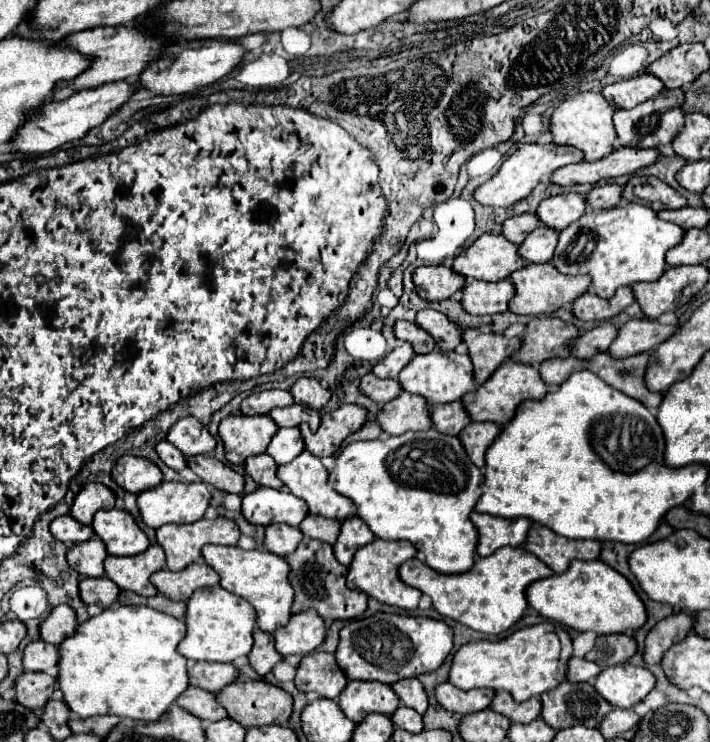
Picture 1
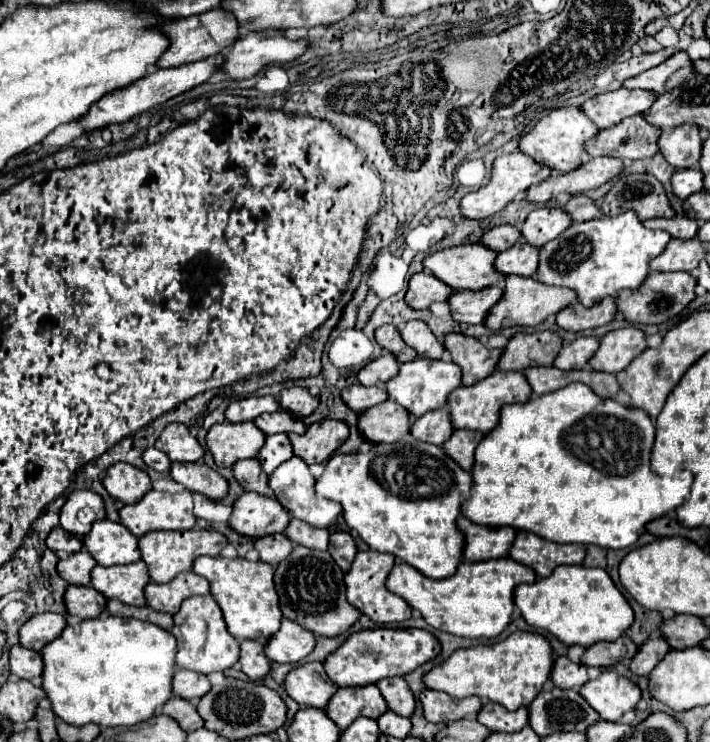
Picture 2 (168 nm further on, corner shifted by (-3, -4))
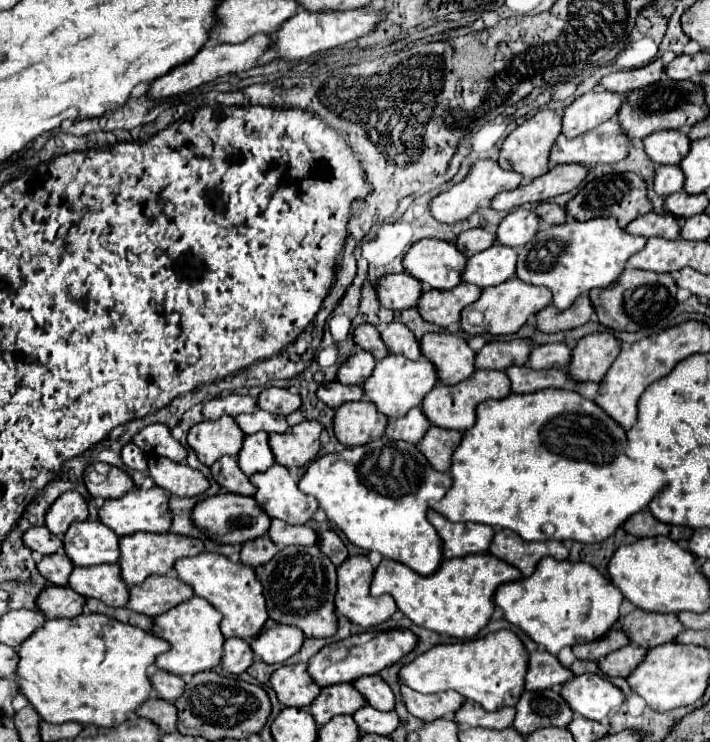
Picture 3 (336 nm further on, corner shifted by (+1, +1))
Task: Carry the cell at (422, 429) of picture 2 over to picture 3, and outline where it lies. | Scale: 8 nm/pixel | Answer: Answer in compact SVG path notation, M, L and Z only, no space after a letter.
M414 408L402 418L396 418L396 420L390 418L386 424L384 436L392 438L392 440L404 440L404 442L418 444L418 440L422 440L422 434L428 428L430 428L430 422L426 422L422 410Z

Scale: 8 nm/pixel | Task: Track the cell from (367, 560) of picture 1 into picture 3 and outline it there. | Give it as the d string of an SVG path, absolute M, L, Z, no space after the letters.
M350 556L338 568L338 590L336 590L336 596L334 596L336 614L346 616L352 624L362 626L362 628L382 624L396 612L394 598L390 598L388 594L374 598L370 594L370 578L372 578L372 574L374 574L374 566L370 564L368 556Z

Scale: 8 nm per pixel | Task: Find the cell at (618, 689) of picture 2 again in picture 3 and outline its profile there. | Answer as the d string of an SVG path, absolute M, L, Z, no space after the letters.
M582 674L568 680L560 696L580 716L588 720L604 720L612 708L622 704L622 692L598 674Z

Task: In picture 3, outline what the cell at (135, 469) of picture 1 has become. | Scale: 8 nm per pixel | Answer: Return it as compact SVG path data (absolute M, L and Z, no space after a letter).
M94 462L84 470L84 484L92 498L118 498L134 488L124 470L102 462Z

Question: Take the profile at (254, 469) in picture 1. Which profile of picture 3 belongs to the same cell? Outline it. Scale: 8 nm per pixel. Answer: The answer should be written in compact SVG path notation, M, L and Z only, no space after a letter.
M222 456L210 466L212 478L230 494L240 494L240 496L254 496L254 486L250 486L250 480L242 470L238 470L236 458L232 456Z

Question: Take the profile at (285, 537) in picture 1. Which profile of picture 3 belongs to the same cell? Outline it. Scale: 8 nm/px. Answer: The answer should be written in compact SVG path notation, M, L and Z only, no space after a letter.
M260 536L260 538L250 540L242 546L240 562L256 568L256 566L262 566L262 564L270 562L276 552L278 552L278 548L274 546L274 542L270 542L270 538L266 538L266 536Z

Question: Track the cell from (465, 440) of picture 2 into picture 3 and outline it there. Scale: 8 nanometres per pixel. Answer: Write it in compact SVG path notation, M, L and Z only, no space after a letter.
M430 426L416 448L426 456L426 460L430 462L430 466L434 470L448 472L448 468L450 468L450 450L454 450L454 446L458 446L460 438L462 438L462 432Z

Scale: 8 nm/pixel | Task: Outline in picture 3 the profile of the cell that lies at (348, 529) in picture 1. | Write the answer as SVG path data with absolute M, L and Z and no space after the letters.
M326 530L320 534L320 550L334 562L334 566L340 566L348 558L348 550L342 544L340 536L332 530Z

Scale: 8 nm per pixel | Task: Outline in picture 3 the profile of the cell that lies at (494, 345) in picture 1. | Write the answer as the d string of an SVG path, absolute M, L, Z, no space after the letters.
M440 332L424 334L420 340L420 352L436 368L436 376L442 384L456 384L474 372L476 352L460 336Z

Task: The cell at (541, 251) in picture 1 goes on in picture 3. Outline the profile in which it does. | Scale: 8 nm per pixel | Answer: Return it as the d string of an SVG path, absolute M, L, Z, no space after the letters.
M492 244L490 248L468 258L460 278L462 282L474 284L482 290L498 286L514 276L514 258L516 258L514 248Z

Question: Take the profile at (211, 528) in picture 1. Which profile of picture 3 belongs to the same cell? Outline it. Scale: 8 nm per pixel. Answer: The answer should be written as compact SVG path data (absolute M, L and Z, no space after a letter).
M138 532L130 534L126 538L120 538L120 576L128 586L136 586L144 582L150 574L168 574L174 568L174 562L184 556L196 556L204 552L204 544L196 538L178 536L178 534L150 534L150 532Z

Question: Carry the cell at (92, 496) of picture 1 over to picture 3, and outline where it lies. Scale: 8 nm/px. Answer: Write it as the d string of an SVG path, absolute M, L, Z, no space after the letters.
M66 492L56 498L54 506L46 512L46 528L62 536L72 522L82 522L88 518L88 504L78 492Z

